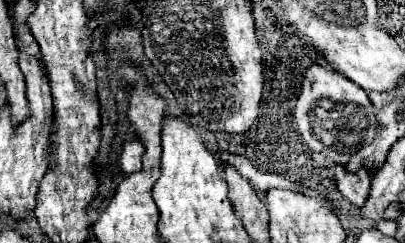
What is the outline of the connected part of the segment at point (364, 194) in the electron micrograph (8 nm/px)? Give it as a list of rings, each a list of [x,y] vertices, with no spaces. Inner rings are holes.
[[[336,168],[336,188],[346,196],[354,206],[362,206],[368,200],[370,194],[370,176],[366,170],[356,172],[350,176],[344,168]]]

